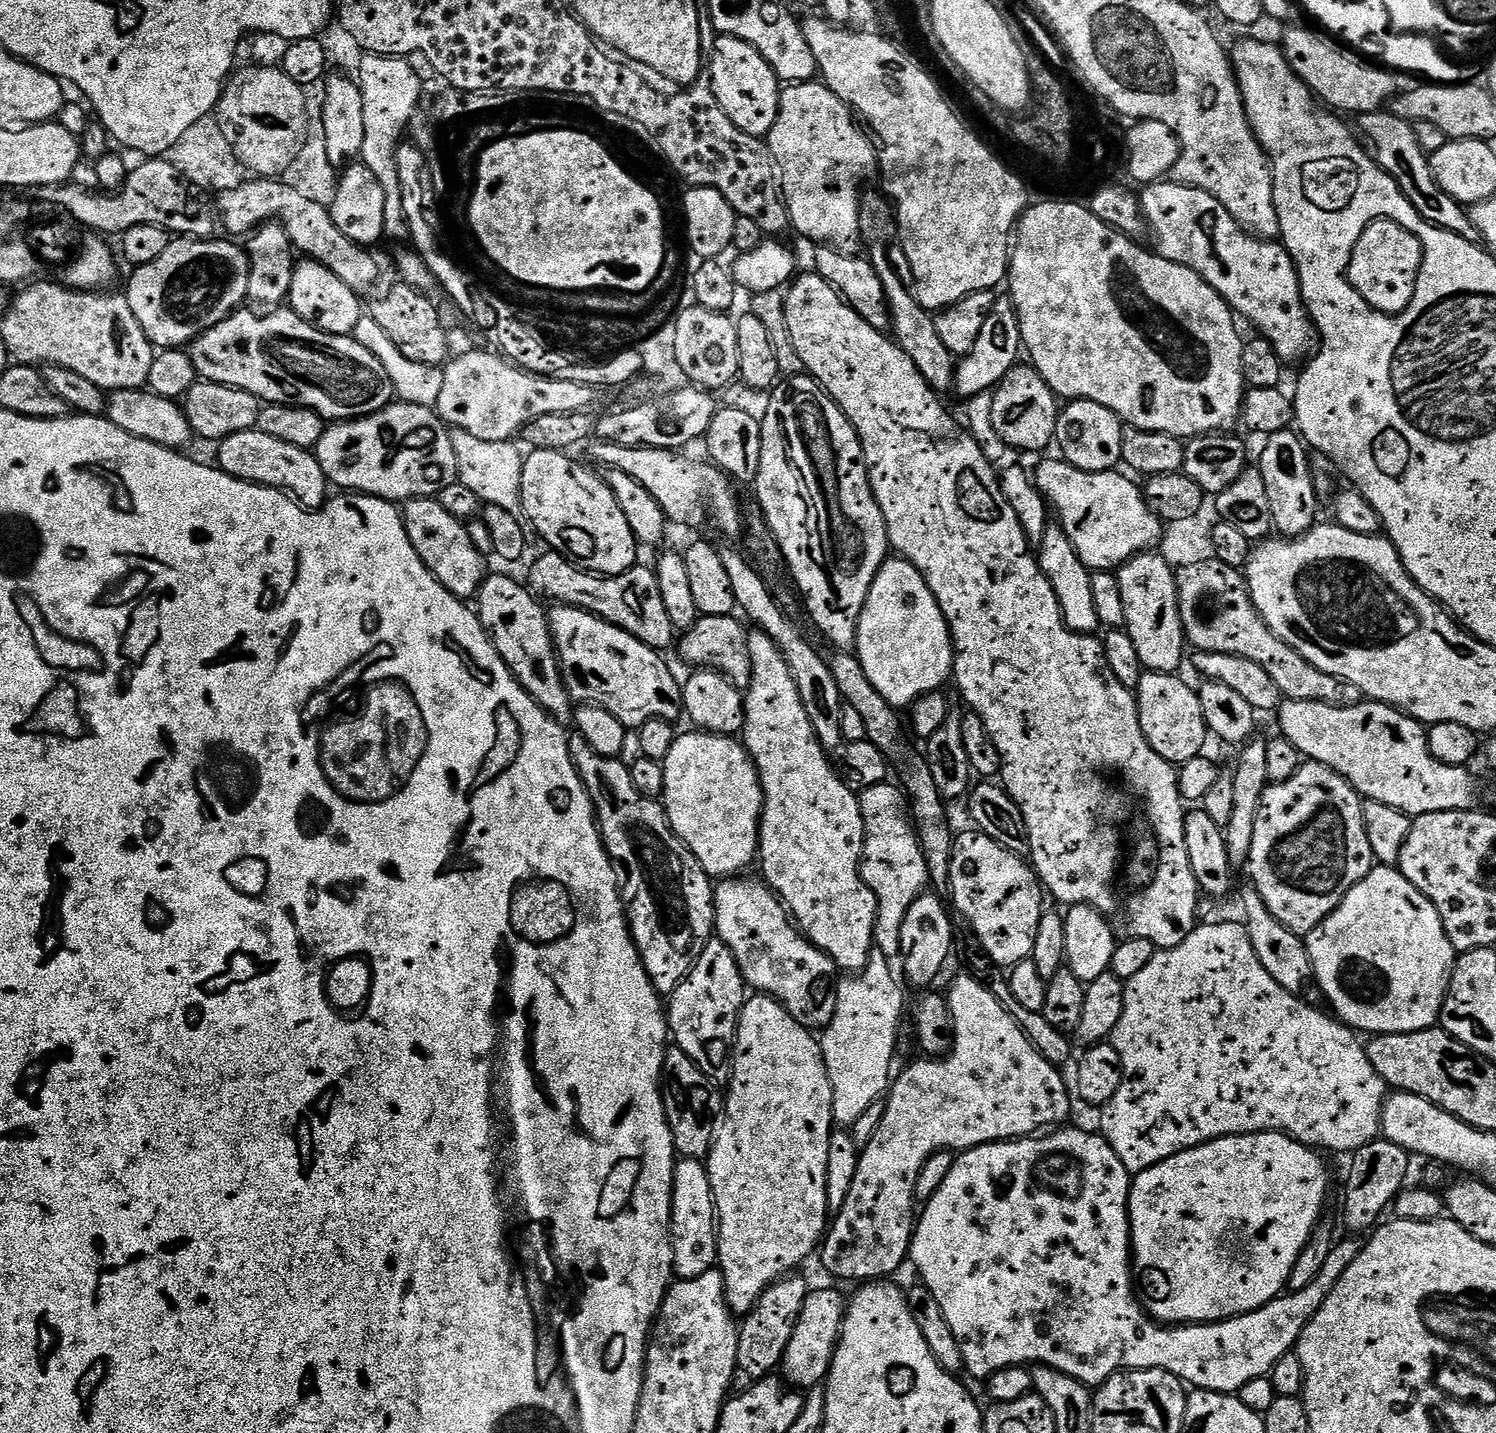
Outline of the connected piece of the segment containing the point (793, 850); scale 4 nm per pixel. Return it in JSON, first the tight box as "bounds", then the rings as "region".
{"bounds":[742,630,876,974],"region":[[[752,630],[748,633],[748,645],[750,646],[750,662],[752,663],[752,680],[746,689],[744,697],[744,731],[742,743],[752,755],[752,761],[756,764],[756,770],[760,774],[760,785],[764,791],[764,812],[760,815],[760,839],[758,841],[758,868],[762,873],[762,879],[777,896],[780,897],[785,908],[788,909],[795,925],[808,937],[808,941],[823,950],[834,963],[837,969],[848,974],[862,971],[867,964],[868,958],[874,951],[872,931],[876,925],[876,896],[866,886],[866,882],[860,876],[860,861],[864,854],[864,819],[860,809],[860,797],[845,781],[841,773],[832,769],[829,753],[825,752],[815,734],[815,728],[803,709],[802,698],[799,697],[798,686],[791,674],[790,666],[778,646],[765,632]]]}

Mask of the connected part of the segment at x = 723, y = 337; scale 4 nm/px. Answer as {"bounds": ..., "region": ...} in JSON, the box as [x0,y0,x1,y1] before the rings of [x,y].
{"bounds":[675,306,739,390],"region":[[[685,306],[675,315],[675,353],[683,373],[693,385],[717,390],[739,377],[738,334],[736,320],[731,315],[699,306]]]}

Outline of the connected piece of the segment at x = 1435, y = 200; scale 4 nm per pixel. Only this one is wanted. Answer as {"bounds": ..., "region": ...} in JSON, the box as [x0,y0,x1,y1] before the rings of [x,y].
{"bounds":[1359,110,1480,244],"region":[[[1391,110],[1366,112],[1359,120],[1359,131],[1368,135],[1367,143],[1374,149],[1380,167],[1386,170],[1386,174],[1390,174],[1390,178],[1394,178],[1394,182],[1398,182],[1410,206],[1414,206],[1414,210],[1418,210],[1418,214],[1422,214],[1426,222],[1458,234],[1458,238],[1466,238],[1466,242],[1480,244],[1480,231],[1478,226],[1474,226],[1469,209],[1450,198],[1450,194],[1446,194],[1446,190],[1442,190],[1442,186],[1434,178],[1432,161],[1429,153],[1422,150],[1422,142],[1418,142],[1415,127],[1409,121],[1395,116]]]}

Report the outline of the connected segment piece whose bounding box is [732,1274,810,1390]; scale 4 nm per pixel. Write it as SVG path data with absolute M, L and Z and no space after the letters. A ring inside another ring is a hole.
M789 1274L773 1282L758 1302L743 1317L739 1325L738 1358L736 1359L736 1373L732 1379L732 1388L743 1390L752 1388L758 1382L769 1379L772 1372L781 1367L786 1354L786 1346L790 1346L790 1337L794 1334L794 1326L798 1326L798 1318L802 1314L802 1306L806 1302L810 1285L800 1274Z

